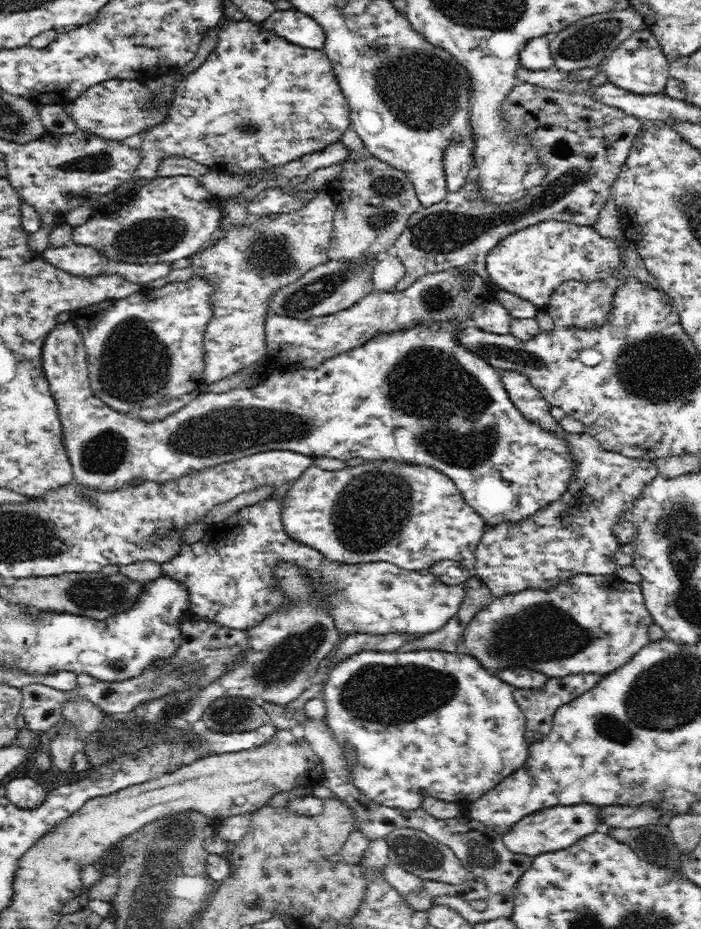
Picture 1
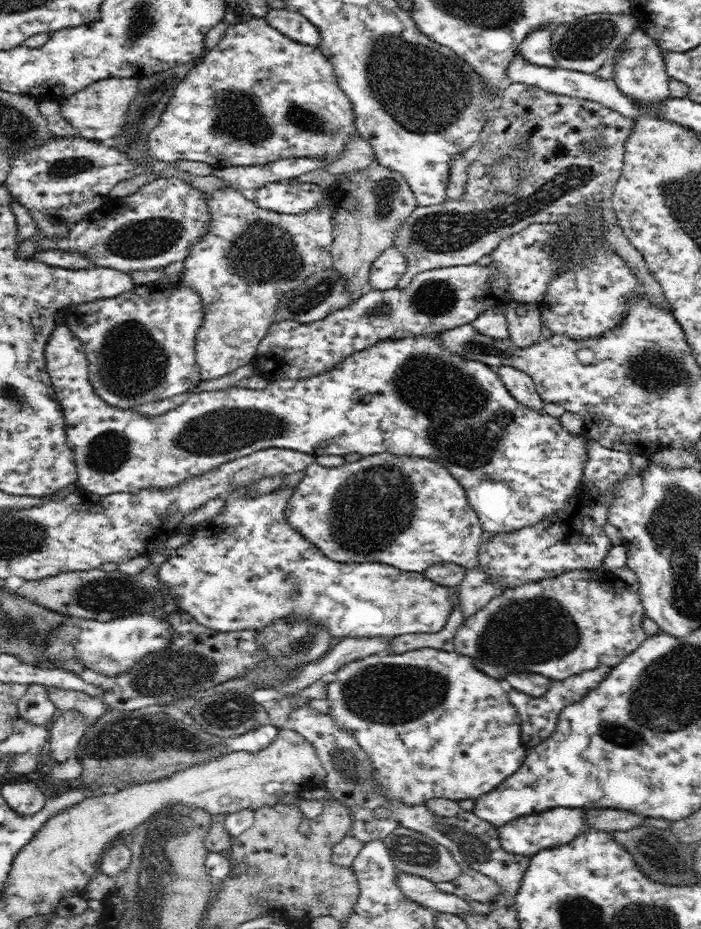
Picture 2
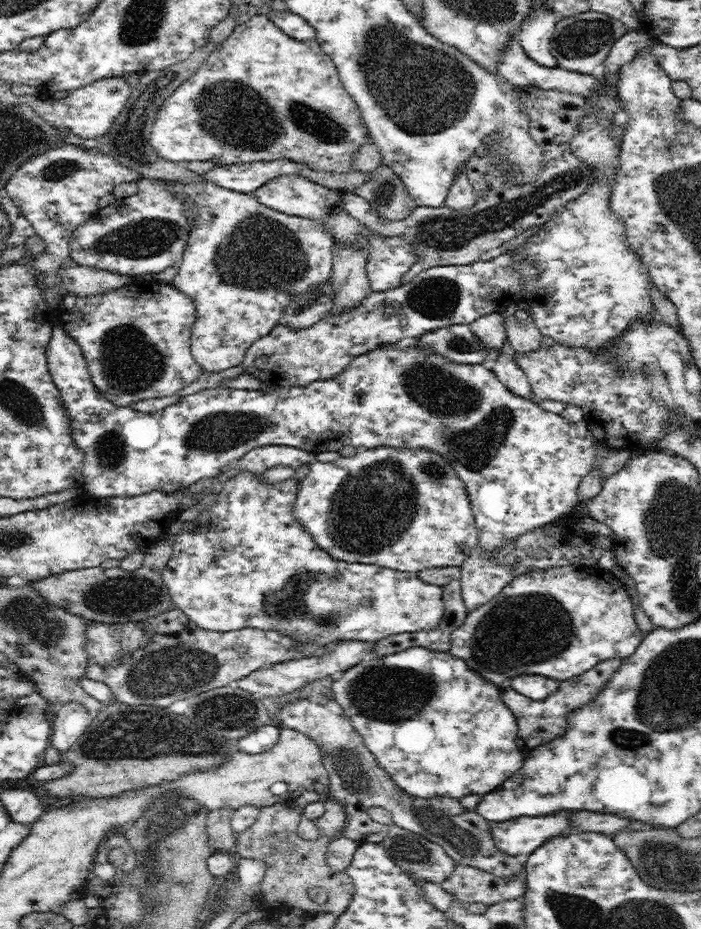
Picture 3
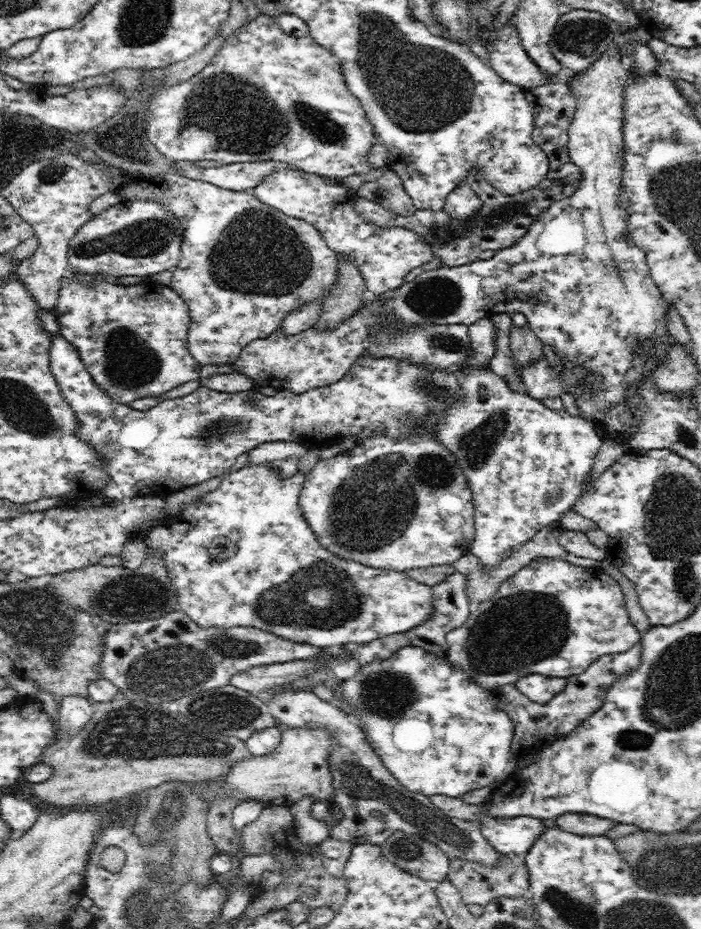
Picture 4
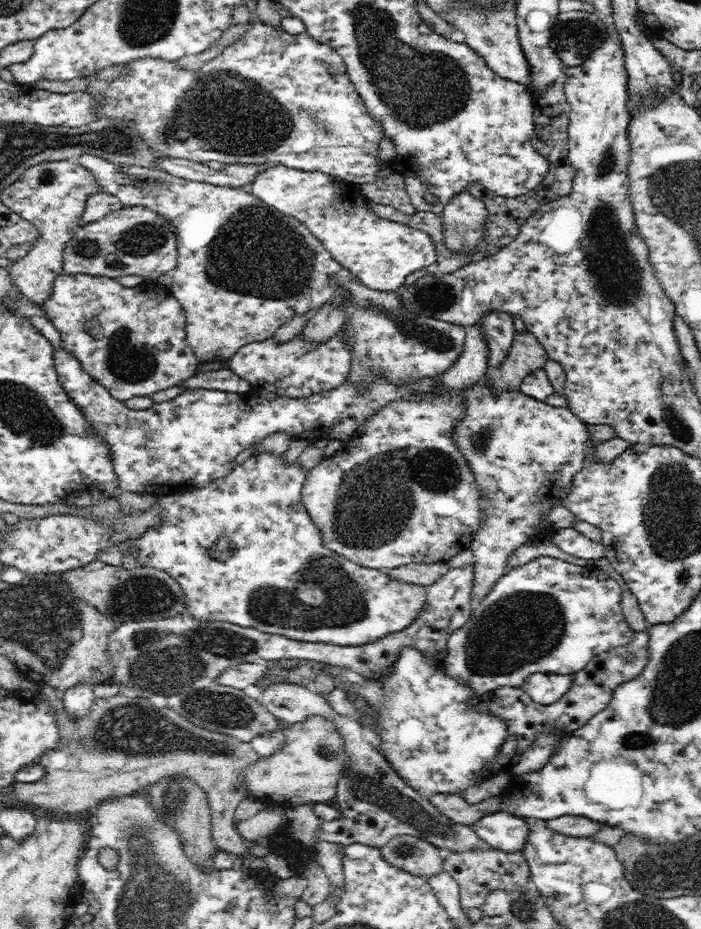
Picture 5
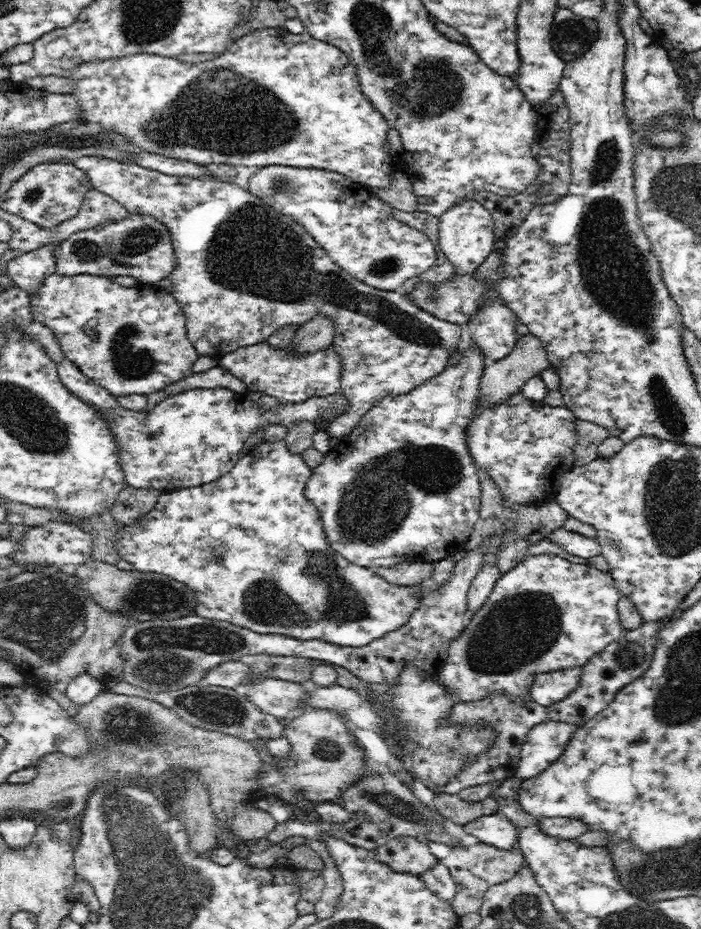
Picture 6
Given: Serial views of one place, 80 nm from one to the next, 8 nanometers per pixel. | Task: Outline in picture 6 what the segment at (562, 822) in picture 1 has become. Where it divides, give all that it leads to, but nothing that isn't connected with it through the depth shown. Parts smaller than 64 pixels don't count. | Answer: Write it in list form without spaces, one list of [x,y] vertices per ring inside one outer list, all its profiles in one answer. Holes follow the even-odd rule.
[[[502,812],[480,816],[463,825],[463,830],[476,836],[480,843],[508,850],[517,843],[518,838],[516,825]]]

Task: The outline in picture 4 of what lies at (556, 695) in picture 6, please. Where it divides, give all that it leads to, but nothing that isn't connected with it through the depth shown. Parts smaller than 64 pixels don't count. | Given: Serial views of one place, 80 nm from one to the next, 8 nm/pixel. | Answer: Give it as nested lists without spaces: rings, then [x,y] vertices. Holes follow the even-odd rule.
[[[528,674],[515,682],[515,687],[532,702],[546,704],[565,689],[567,678],[544,677]]]

